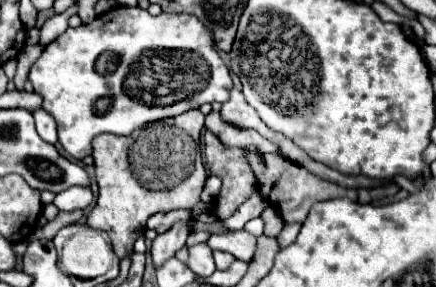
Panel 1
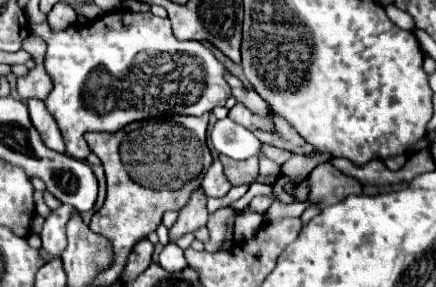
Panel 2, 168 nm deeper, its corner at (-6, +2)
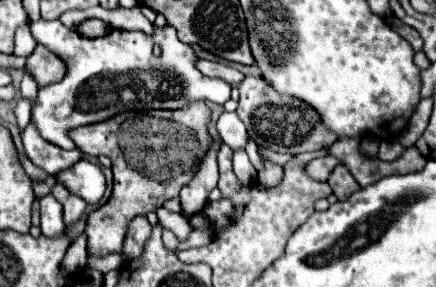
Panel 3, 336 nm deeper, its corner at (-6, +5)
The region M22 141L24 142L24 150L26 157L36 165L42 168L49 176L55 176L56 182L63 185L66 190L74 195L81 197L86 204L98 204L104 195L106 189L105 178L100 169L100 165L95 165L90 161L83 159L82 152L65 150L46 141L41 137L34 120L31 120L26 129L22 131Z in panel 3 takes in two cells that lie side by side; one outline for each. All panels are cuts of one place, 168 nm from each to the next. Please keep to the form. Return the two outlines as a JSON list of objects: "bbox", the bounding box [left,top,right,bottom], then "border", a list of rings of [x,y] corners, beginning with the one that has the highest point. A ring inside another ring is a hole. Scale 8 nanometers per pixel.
[{"bbox":[21,120,83,176],"border":[[[34,120],[26,125],[21,136],[26,157],[49,176],[55,176],[58,171],[67,169],[83,157],[82,152],[65,150],[43,139]]]},{"bbox":[55,158,106,204],"border":[[[83,158],[67,169],[58,171],[55,178],[56,182],[63,185],[68,192],[81,197],[86,204],[98,204],[106,189],[100,165]]]}]

